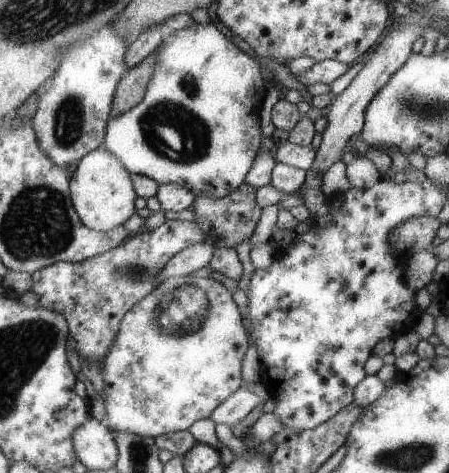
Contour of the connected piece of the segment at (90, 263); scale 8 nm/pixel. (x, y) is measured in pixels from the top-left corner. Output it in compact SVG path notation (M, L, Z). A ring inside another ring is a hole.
M164 220L154 229L141 229L133 235L128 235L115 248L104 253L74 263L57 261L37 269L30 274L30 291L37 295L38 306L60 313L64 317L68 328L67 339L74 341L74 345L68 345L68 349L72 349L72 351L75 349L78 359L84 359L86 362L90 360L90 363L96 362L102 369L102 359L110 349L121 317L124 317L124 314L138 300L148 295L161 282L156 280L159 271L172 255L193 243L202 241L205 241L205 233L196 222ZM74 283L84 293L72 293Z

